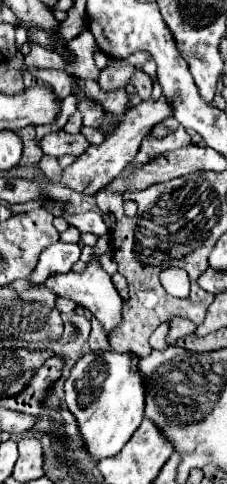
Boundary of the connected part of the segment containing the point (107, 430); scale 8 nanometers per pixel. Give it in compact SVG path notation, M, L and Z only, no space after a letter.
M104 351L100 357L100 363L104 363L104 383L100 383L100 391L96 391L96 395L80 399L80 387L76 387L76 379L80 379L80 375L88 375L88 361L92 363L92 353L78 359L70 379L64 385L64 395L68 411L76 417L86 453L92 457L92 461L100 461L114 457L144 419L144 385L140 375L136 375L136 359L132 359L130 353Z

